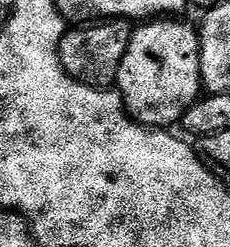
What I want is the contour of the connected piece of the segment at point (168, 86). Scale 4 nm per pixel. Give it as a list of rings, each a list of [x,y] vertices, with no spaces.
[[[158,17],[145,21],[134,30],[131,41],[127,45],[127,53],[123,57],[123,65],[119,65],[119,73],[115,84],[121,99],[125,102],[125,110],[129,116],[143,127],[169,129],[180,124],[187,109],[197,102],[202,94],[201,85],[201,36],[198,28],[189,23],[180,23],[177,17]]]

